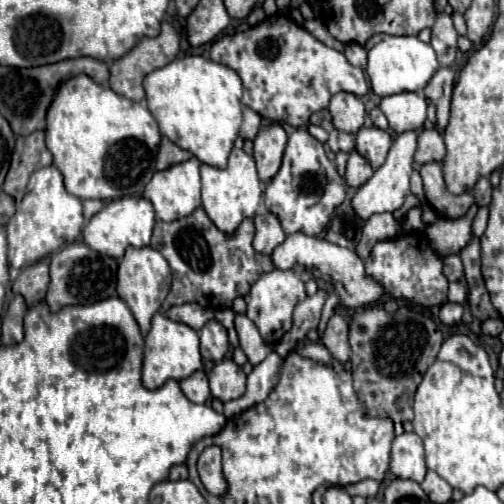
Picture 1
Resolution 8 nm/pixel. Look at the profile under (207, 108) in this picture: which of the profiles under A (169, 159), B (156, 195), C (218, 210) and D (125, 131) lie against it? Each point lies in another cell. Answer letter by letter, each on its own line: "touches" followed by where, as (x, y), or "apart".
A: touches (176, 144)
B: touches (196, 158)
C: touches (218, 166)
D: touches (157, 124)

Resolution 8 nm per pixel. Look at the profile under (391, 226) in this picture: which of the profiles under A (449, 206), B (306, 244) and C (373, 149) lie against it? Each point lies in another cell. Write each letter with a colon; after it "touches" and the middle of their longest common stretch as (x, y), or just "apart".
A: apart
B: touches (359, 255)
C: apart

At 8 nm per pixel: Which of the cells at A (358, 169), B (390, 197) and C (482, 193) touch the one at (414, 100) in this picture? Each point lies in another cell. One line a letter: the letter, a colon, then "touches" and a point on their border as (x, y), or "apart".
A: apart
B: touches (407, 130)
C: apart

